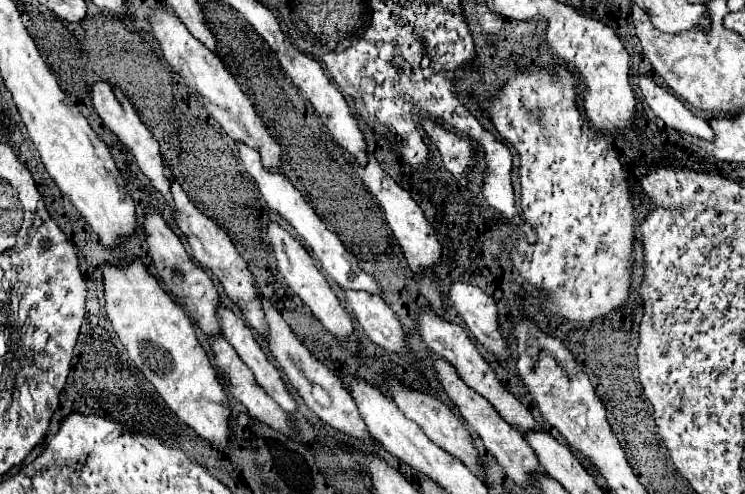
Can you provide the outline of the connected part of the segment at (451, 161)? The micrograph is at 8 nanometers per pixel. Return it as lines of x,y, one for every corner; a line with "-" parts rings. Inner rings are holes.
422,119
422,125
426,129
426,133
430,135
432,143
438,147
438,151
442,153
442,161
446,165
446,169
460,181
460,185
466,185
466,177
464,171
472,165
474,155
472,155
472,145
470,141
462,139
456,133
446,131
444,127
434,125
430,119

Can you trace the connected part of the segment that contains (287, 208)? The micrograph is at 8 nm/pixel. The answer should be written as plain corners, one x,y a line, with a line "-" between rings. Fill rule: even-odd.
238,143
240,145
240,161
242,165
248,169
248,173
252,175
262,199
266,201
266,205
276,211
288,225
292,225
292,229
304,237
304,241
308,243
308,247
312,249
314,257
316,259
322,259
322,265
324,269
328,271
328,275
344,289
364,289
368,293
374,293
374,295
380,295
380,287
374,283
374,279
370,275
366,275
360,267
358,267
358,261
356,257
342,245
342,241
338,239
338,235
334,231
330,231
322,221
320,217
316,215
316,211
310,207
310,203
302,197
302,193
292,185
292,181
282,175
278,169
266,169
262,165
262,159
260,159
260,153
244,143

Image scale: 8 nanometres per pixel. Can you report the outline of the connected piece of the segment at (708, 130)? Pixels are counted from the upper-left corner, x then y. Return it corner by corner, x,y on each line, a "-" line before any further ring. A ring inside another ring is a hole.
640,77
640,89
644,95
644,101
648,103
648,107
672,129
678,129
682,133
688,133
692,137
710,141
716,137
710,123
702,117
696,117
686,105
680,103
680,99
676,95
672,95
670,91
658,87
650,77

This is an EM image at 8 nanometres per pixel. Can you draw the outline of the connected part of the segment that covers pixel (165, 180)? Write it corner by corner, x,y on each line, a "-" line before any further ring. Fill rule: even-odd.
94,83
92,85
92,105
94,111
100,115
104,127
108,127
136,157
138,167
142,169
142,173
150,179
150,183
164,195
164,199
168,201
168,205
172,207
172,197
170,197
170,179
174,177
170,169
162,167
162,157
160,157
160,147
158,141
154,139
154,135
146,129
146,125
140,121
136,109
130,105
130,101
112,85
108,83

